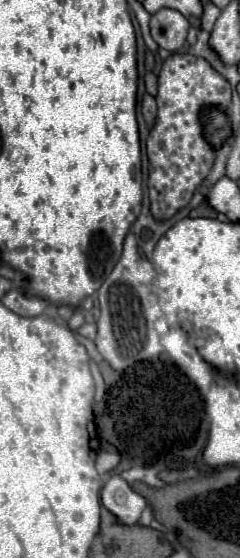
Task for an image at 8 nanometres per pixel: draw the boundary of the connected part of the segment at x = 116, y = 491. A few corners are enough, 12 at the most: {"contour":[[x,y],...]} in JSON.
{"contour":[[111,476],[103,506],[123,524],[137,524],[147,500],[125,478]]}

